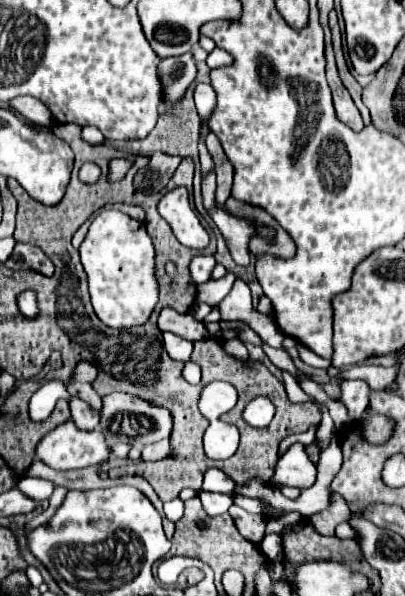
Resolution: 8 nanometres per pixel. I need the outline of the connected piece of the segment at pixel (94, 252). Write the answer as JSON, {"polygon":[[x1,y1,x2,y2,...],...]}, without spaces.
{"polygon":[[103,210,91,222,79,254,89,276,91,304,105,326,133,328,151,316,159,290,155,282,155,248,143,222,119,210]]}

